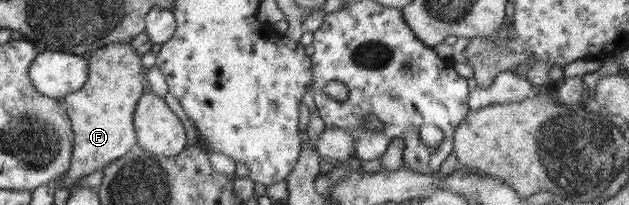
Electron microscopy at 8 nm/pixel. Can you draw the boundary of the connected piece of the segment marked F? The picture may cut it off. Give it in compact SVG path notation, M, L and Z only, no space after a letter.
M109 44L103 46L99 50L95 50L88 57L90 63L89 78L83 84L81 90L76 90L64 97L66 111L71 121L71 129L73 129L71 168L59 188L69 188L74 182L80 178L84 178L88 174L93 174L97 170L104 170L113 160L125 156L133 146L138 144L135 127L133 124L133 116L137 101L143 96L143 88L146 81L143 79L143 64L141 56L137 54L131 44Z

